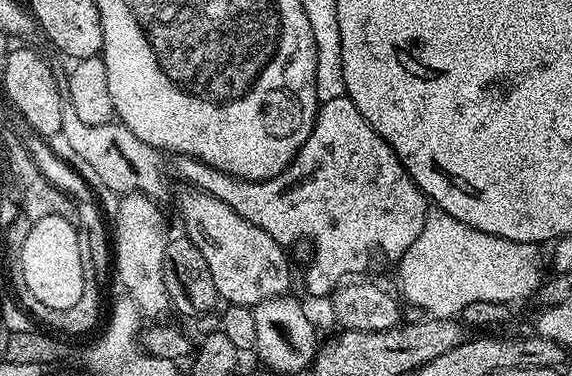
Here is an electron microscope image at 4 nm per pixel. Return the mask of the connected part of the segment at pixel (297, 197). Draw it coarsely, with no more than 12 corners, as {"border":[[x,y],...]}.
{"border":[[347,95],[265,181],[175,158],[327,298],[399,259],[430,202]]}

